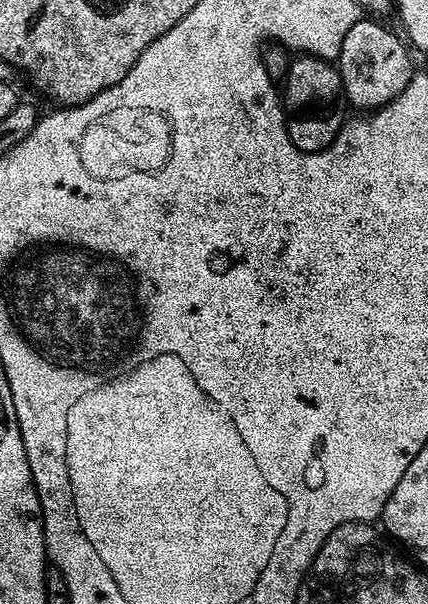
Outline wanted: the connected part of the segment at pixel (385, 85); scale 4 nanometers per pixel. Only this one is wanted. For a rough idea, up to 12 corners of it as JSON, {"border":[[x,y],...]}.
{"border":[[375,19],[342,38],[349,105],[375,110],[412,80],[409,45]]}

